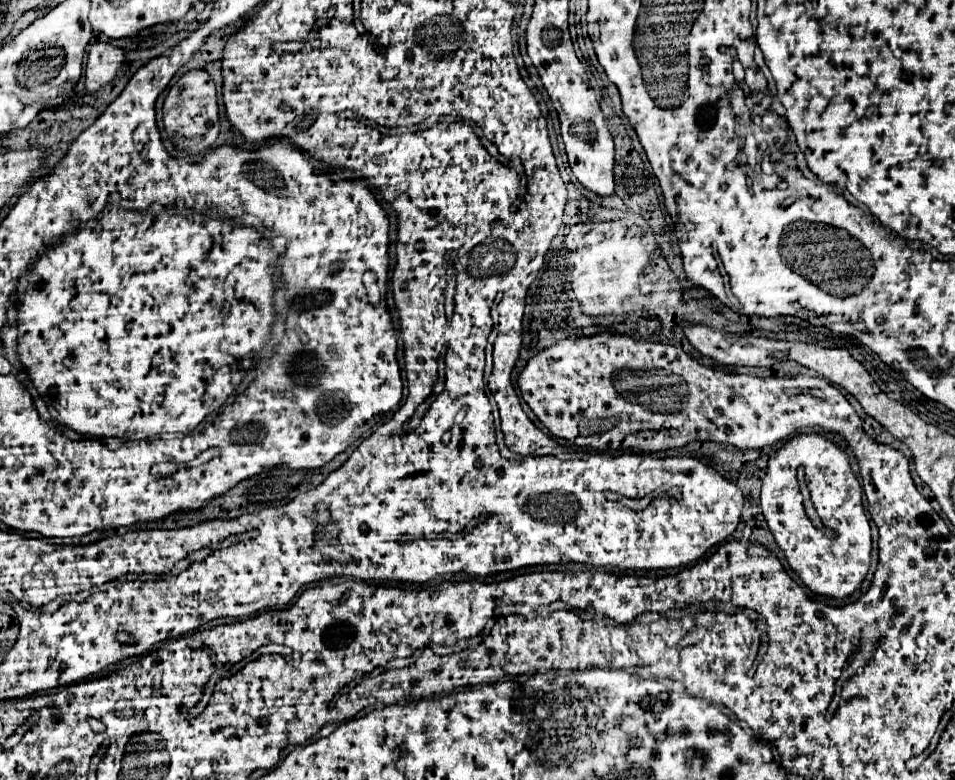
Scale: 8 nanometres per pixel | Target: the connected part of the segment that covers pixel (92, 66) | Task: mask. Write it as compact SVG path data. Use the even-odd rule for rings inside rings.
M93 43L87 53L87 67L85 67L85 77L87 77L87 91L95 93L99 91L105 83L113 81L119 67L125 61L125 53L111 43Z

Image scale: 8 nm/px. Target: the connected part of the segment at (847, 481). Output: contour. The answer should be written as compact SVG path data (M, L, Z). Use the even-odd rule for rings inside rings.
M803 433L790 438L781 449L777 449L769 457L767 473L763 477L763 487L761 487L761 509L763 517L773 533L775 541L781 547L791 569L801 577L801 581L817 595L829 595L835 599L843 599L851 595L861 581L865 579L871 563L871 529L869 521L865 517L863 509L863 491L857 481L857 477L851 471L851 463L847 453L835 445L831 439L819 435L819 433ZM803 467L805 471L805 481L811 489L811 501L827 529L833 529L833 537L829 537L825 531L819 531L811 519L807 517L803 509L803 499L799 493L799 483L797 480L797 469Z

